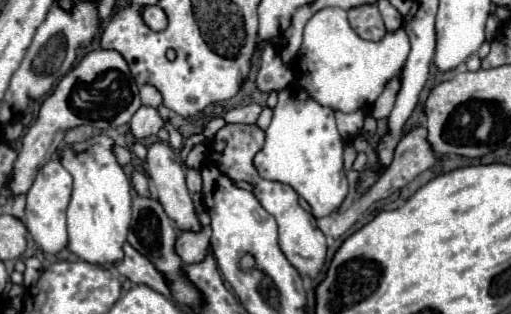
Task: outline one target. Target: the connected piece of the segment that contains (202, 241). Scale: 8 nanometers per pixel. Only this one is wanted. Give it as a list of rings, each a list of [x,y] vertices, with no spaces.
[[[203,226],[199,232],[185,230],[177,238],[175,250],[177,250],[177,254],[181,256],[181,260],[185,264],[203,262],[203,258],[209,254],[209,238],[211,238],[209,226]]]

